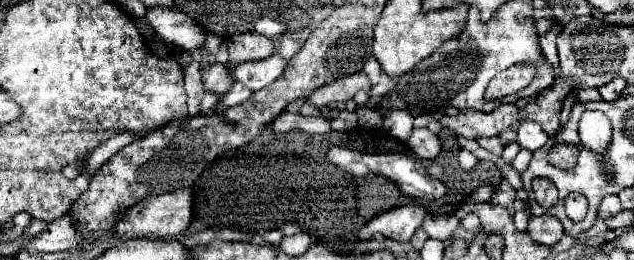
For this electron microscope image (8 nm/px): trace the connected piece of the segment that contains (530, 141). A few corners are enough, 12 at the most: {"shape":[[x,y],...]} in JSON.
{"shape":[[524,121],[517,143],[528,151],[540,149],[548,135],[536,121]]}

